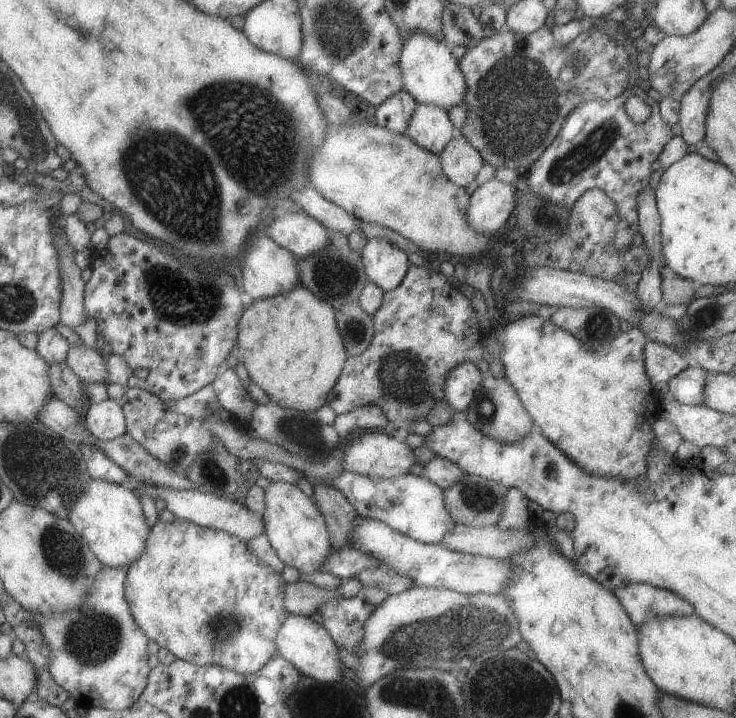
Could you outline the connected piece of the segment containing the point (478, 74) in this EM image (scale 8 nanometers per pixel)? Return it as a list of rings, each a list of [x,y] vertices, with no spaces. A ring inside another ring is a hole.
[[[545,25],[528,34],[513,33],[503,29],[498,33],[479,40],[475,46],[465,49],[465,54],[458,63],[465,81],[466,118],[459,134],[463,135],[467,142],[481,155],[485,164],[490,164],[494,170],[497,168],[517,168],[527,171],[529,167],[543,154],[543,150],[557,140],[561,125],[569,110],[579,106],[581,102],[593,101],[595,91],[604,84],[602,93],[605,97],[619,96],[628,93],[628,54],[622,46],[622,42],[616,42],[608,36],[603,29],[591,26],[581,32],[567,46],[559,46],[553,38],[550,29]],[[577,54],[583,56],[583,72],[575,72],[575,76],[569,82],[561,82],[558,72],[561,66],[577,58]]]

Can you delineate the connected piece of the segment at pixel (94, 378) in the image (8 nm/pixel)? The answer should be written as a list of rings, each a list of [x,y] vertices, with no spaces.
[[[85,344],[69,346],[64,363],[78,377],[79,382],[100,382],[108,378],[106,363],[100,353]]]

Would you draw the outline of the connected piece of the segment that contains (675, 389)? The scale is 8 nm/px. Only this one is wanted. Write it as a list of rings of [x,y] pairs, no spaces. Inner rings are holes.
[[[688,366],[668,380],[668,395],[684,405],[701,405],[707,372]]]

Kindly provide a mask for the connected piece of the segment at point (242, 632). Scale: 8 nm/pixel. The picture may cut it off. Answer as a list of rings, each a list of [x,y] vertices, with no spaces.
[[[174,517],[170,521],[157,520],[151,527],[149,536],[145,538],[143,554],[128,566],[125,576],[124,595],[130,616],[145,633],[146,638],[153,640],[159,649],[168,650],[175,659],[184,660],[197,666],[220,666],[245,676],[245,674],[257,674],[257,670],[261,670],[273,656],[279,656],[277,646],[275,646],[275,636],[277,636],[279,626],[281,626],[283,620],[289,616],[289,613],[283,607],[283,594],[281,594],[283,586],[285,586],[285,582],[281,578],[281,571],[274,572],[267,564],[259,560],[255,553],[253,554],[247,548],[245,541],[225,531],[199,526],[193,524],[193,522]]]

